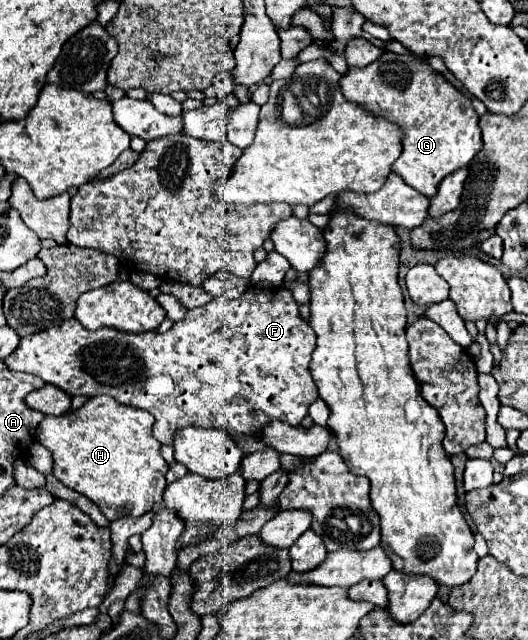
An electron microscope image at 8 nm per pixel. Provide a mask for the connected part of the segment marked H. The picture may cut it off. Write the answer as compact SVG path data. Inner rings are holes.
M108 396L90 398L78 412L68 412L64 416L46 416L36 430L36 440L52 452L54 476L68 488L90 498L102 514L112 522L124 516L142 516L152 508L162 504L162 494L166 490L166 470L168 464L160 456L160 442L152 436L154 418L146 410L116 404Z

